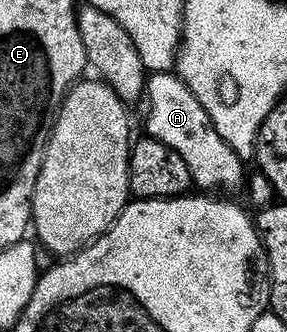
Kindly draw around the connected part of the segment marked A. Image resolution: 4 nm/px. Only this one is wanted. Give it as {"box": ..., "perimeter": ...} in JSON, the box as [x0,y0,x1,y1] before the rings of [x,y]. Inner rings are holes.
{"box":[144,72,245,196],"perimeter":[[[172,72],[153,73],[146,82],[146,102],[147,98],[148,115],[144,118],[147,137],[157,138],[162,144],[174,148],[174,152],[186,160],[192,181],[201,191],[220,191],[232,196],[235,190],[243,188],[245,163],[236,155],[234,148],[218,136],[206,108],[202,108],[198,96],[186,88],[179,76]]]}

